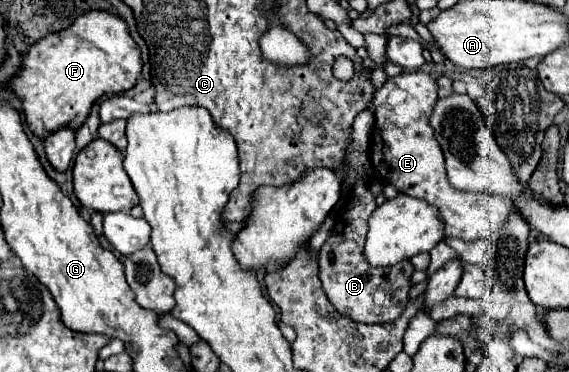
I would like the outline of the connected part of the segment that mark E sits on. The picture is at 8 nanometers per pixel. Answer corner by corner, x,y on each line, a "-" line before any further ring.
407,71
399,73
395,77
389,77
385,85
373,95
375,103
375,127
373,127
373,143
371,143
371,163
379,171
379,175
393,183
397,191
425,199
433,207
441,211
441,217
445,219
445,235
447,237
459,237
465,241
477,241
487,239
491,233
503,227
507,221
509,207
503,197
495,197
495,193
463,193
449,185
447,171
445,171
445,159
439,149
439,143
433,137
433,129
429,127
427,119
431,117
431,109
437,101
437,83
433,77
429,77
423,71

